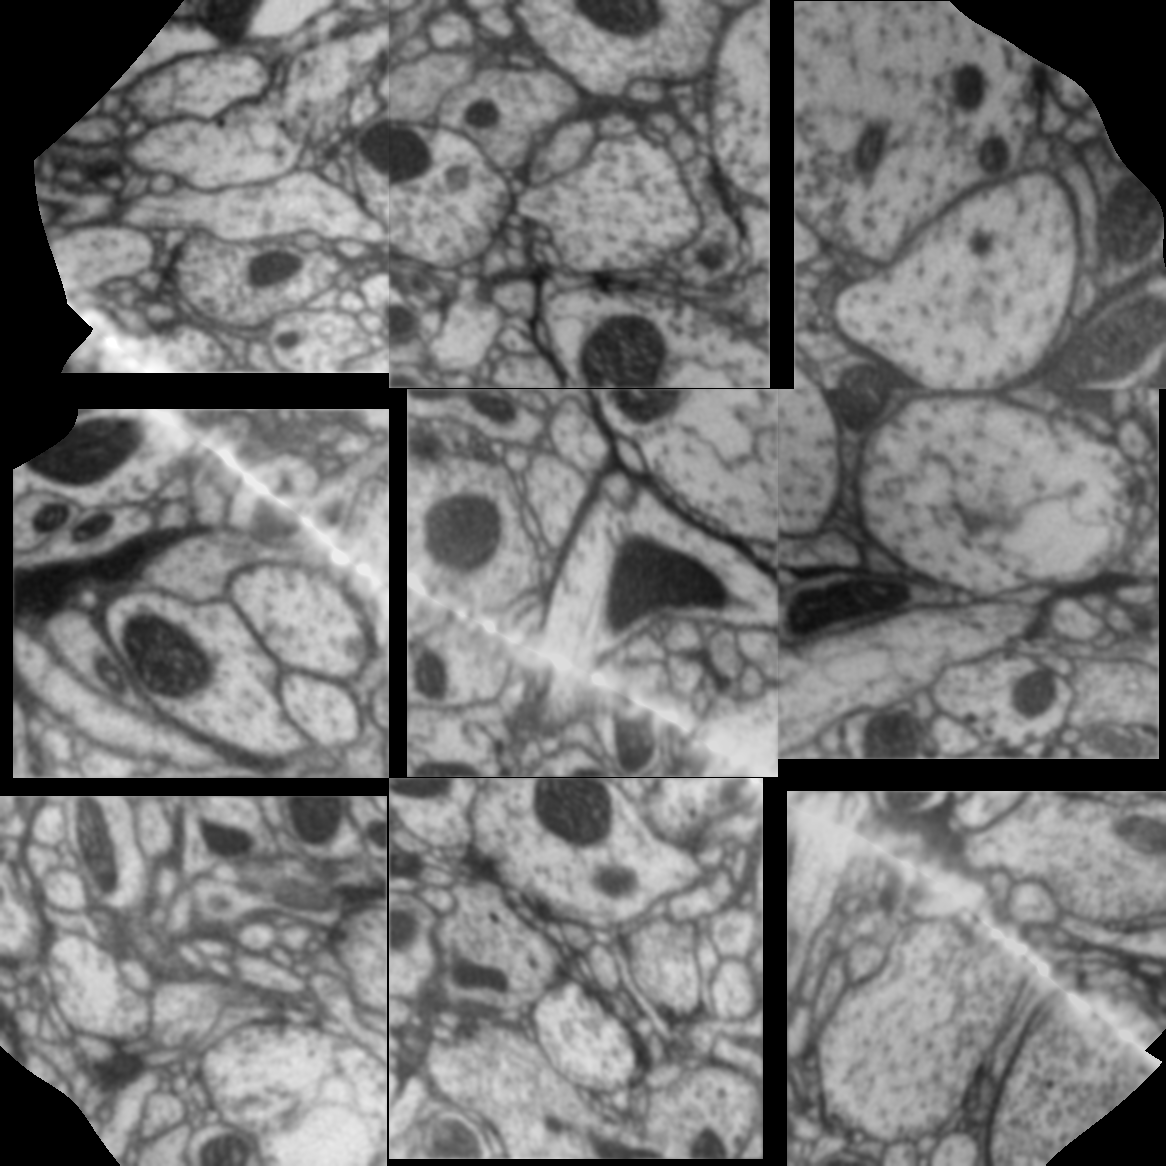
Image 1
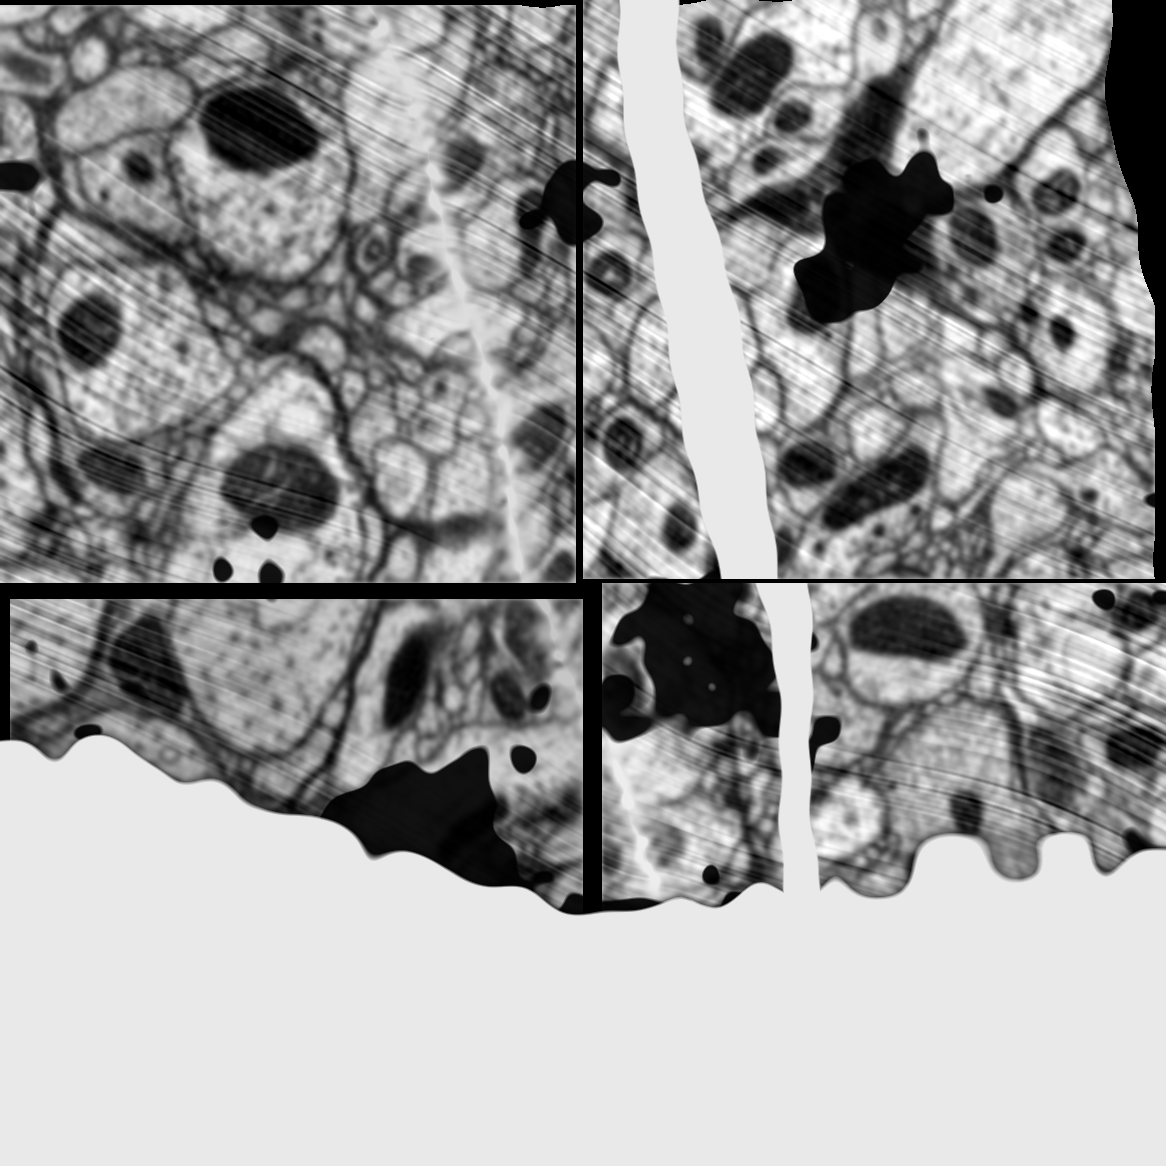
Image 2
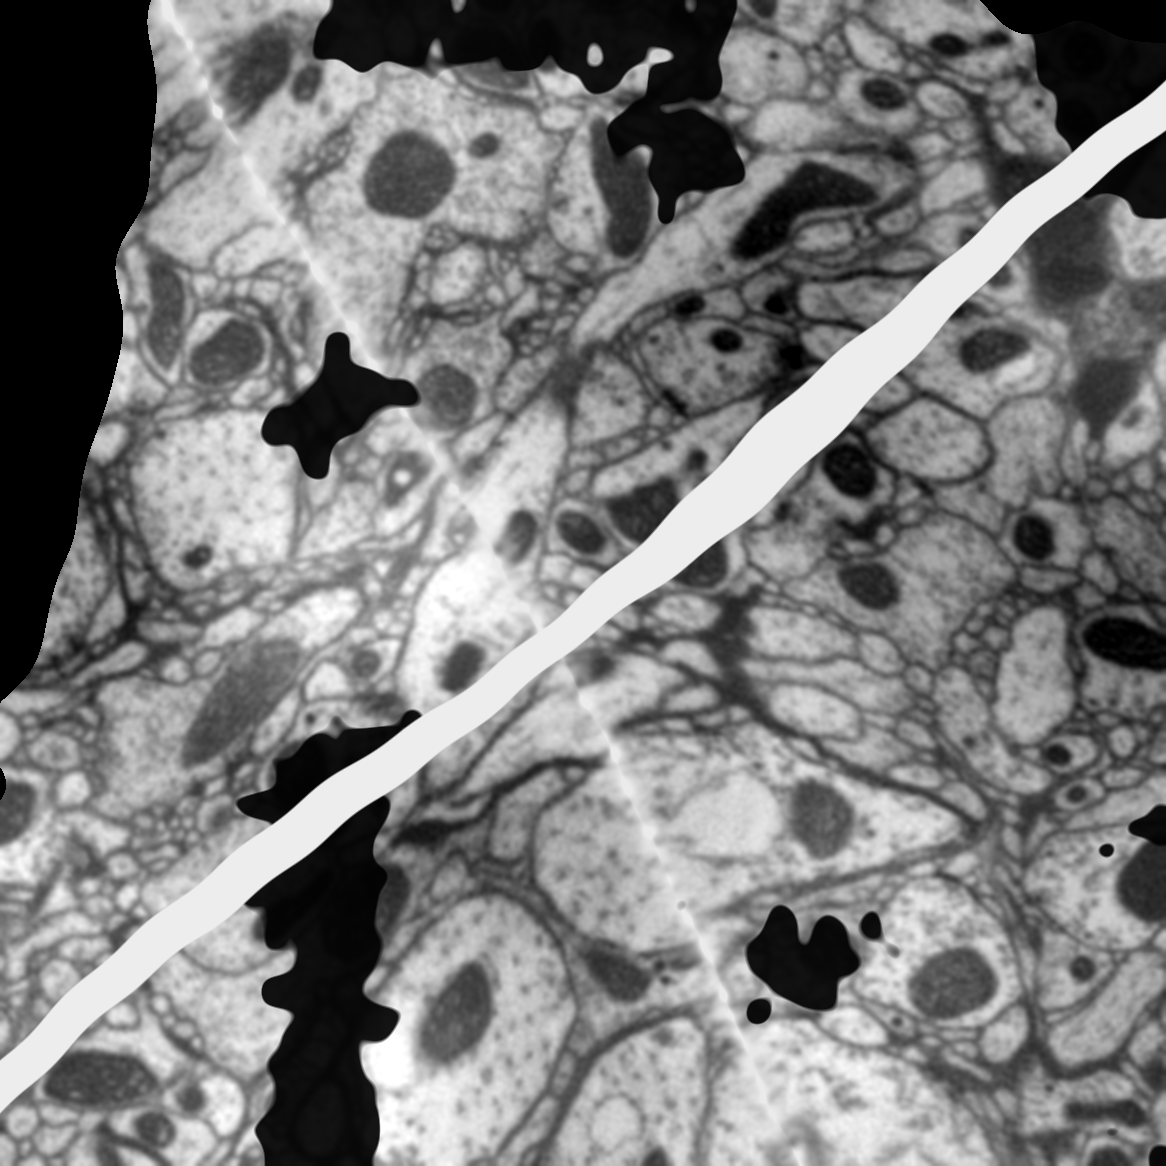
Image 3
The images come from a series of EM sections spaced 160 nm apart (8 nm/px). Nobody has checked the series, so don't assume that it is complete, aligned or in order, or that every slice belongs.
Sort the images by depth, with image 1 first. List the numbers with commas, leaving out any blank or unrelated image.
1, 2, 3

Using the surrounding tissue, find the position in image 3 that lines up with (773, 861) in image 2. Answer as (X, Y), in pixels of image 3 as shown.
(432, 309)

